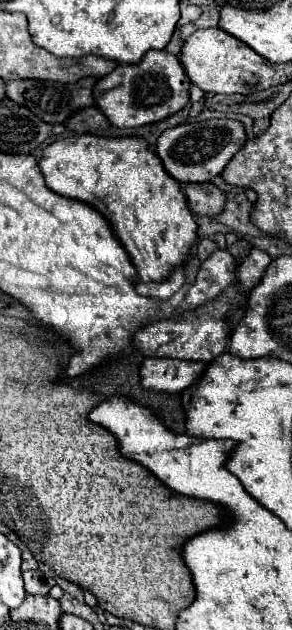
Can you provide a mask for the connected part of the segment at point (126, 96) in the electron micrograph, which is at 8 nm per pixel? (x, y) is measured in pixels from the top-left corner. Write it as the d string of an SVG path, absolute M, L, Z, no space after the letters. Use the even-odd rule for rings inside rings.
M165 49L163 51L149 51L141 63L135 63L135 65L119 65L117 67L117 75L119 71L123 73L123 85L111 89L111 91L105 91L101 93L99 89L95 89L95 99L97 99L97 107L107 115L107 119L111 121L111 125L115 127L141 127L141 125L149 125L149 123L157 123L177 111L181 111L187 103L189 103L189 79L179 63L179 59L171 53L167 53Z

